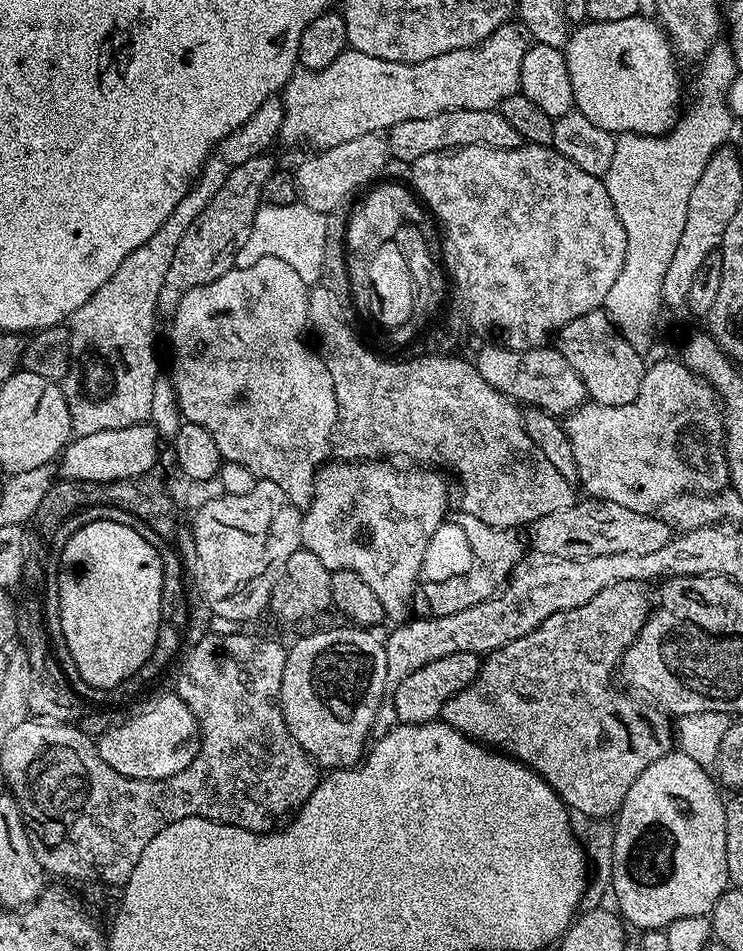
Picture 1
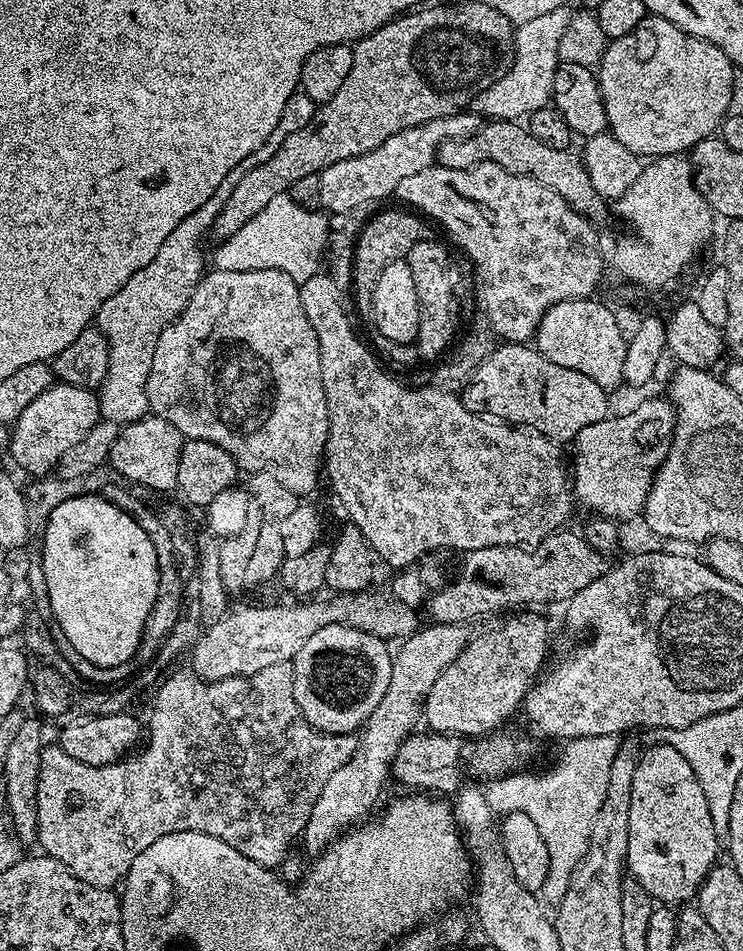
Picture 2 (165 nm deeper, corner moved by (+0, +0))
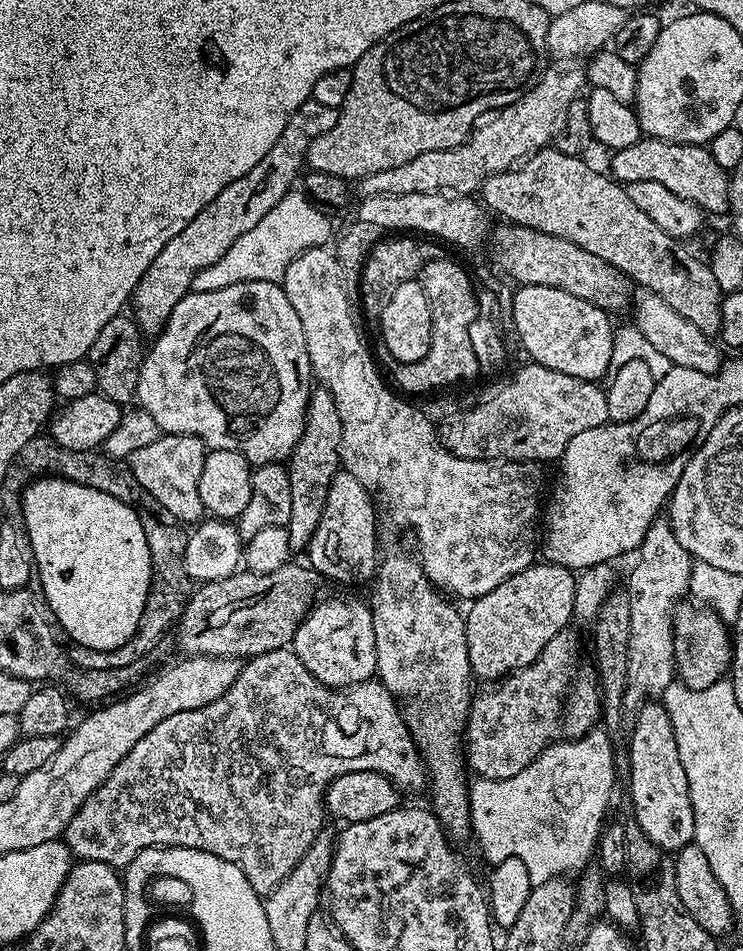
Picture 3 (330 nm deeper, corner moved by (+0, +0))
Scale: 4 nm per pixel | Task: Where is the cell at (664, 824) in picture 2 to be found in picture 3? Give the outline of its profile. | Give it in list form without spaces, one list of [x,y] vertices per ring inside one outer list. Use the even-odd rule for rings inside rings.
[[[649,702],[635,713],[636,722],[632,726],[632,737],[628,740],[628,792],[632,795],[632,808],[636,825],[654,842],[654,846],[675,854],[695,841],[694,806],[690,802],[690,786],[686,778],[686,770],[682,770],[682,758],[678,758],[678,742],[674,738],[674,726],[670,722],[670,714],[666,714],[663,703]]]

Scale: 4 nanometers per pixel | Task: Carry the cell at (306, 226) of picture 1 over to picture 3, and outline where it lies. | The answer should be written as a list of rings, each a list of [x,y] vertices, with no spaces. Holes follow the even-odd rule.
[[[303,191],[287,192],[282,202],[278,202],[278,206],[274,206],[274,210],[270,210],[270,214],[266,214],[266,218],[258,222],[258,226],[246,230],[246,234],[239,236],[234,246],[230,246],[230,250],[226,250],[226,254],[218,258],[218,262],[194,274],[191,291],[222,290],[238,282],[283,281],[286,270],[290,262],[294,262],[294,258],[298,258],[311,248],[327,245],[333,239],[334,228],[332,232],[332,224],[328,217],[329,213],[313,204]]]

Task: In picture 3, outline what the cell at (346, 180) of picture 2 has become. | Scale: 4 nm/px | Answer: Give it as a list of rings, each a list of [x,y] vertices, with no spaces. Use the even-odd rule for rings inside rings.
[[[568,62],[563,66],[552,66],[556,68],[549,67],[522,99],[489,115],[456,148],[418,154],[418,158],[403,166],[394,166],[394,170],[378,170],[378,174],[362,177],[358,181],[359,195],[365,197],[439,192],[471,197],[479,193],[486,177],[494,175],[495,172],[506,172],[521,163],[529,154],[551,145],[554,122],[558,122],[558,114],[562,114],[562,110],[566,110],[566,106],[570,106],[570,102],[574,102],[585,91],[586,72],[578,65],[576,62]]]

